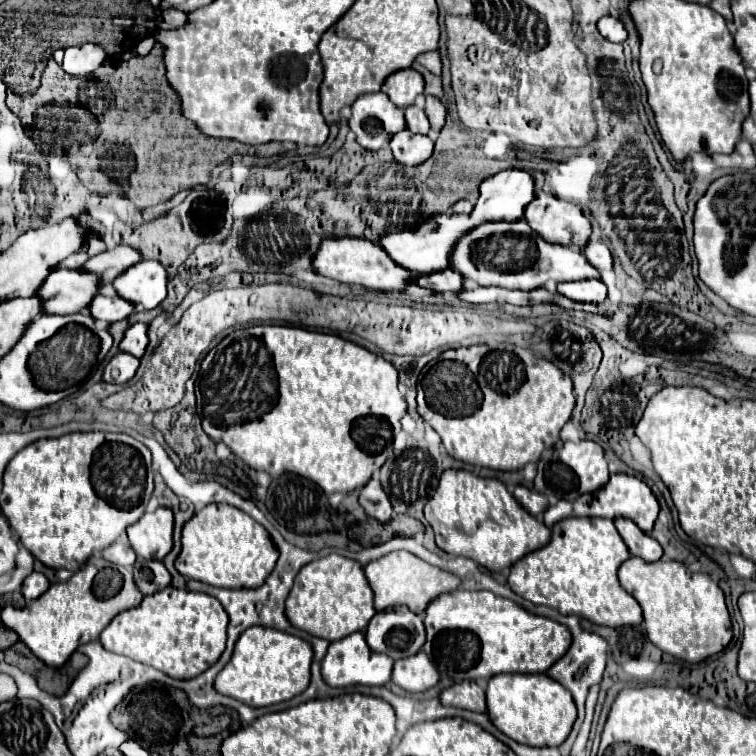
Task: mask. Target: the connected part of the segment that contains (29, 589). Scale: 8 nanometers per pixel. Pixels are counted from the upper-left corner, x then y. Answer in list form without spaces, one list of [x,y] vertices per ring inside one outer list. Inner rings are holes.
[[[32,572],[26,580],[24,580],[24,584],[22,584],[22,594],[24,594],[24,598],[26,600],[36,600],[40,594],[44,594],[44,590],[48,590],[48,580],[46,580],[46,576],[44,574],[40,574],[40,572]]]

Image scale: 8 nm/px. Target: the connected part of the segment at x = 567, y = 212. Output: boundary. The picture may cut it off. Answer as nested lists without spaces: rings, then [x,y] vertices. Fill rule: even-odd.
[[[536,192],[524,218],[532,230],[554,244],[584,248],[592,234],[590,220],[578,206],[546,192]]]

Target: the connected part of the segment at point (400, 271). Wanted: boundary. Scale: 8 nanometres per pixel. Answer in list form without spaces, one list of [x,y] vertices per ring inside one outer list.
[[[328,238],[322,242],[320,250],[314,256],[314,268],[318,274],[344,282],[344,284],[358,284],[368,290],[378,292],[392,292],[392,290],[404,290],[412,284],[414,274],[398,264],[384,252],[384,248],[378,242],[372,240],[360,240],[360,238]]]

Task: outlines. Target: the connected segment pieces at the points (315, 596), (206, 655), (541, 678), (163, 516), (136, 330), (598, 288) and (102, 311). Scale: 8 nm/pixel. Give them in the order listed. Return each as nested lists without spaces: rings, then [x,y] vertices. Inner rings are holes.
[[[340,554],[308,562],[296,574],[294,586],[286,600],[286,618],[290,624],[328,642],[342,640],[352,632],[364,632],[374,614],[374,594],[366,582],[362,566]]]
[[[166,586],[152,596],[144,596],[140,606],[120,612],[102,630],[100,642],[106,650],[148,664],[172,678],[196,678],[224,652],[226,626],[228,616],[214,596]]]
[[[500,674],[488,680],[486,714],[500,732],[516,742],[560,746],[576,720],[576,704],[572,694],[548,674]]]
[[[160,506],[152,514],[144,514],[136,524],[132,524],[126,534],[132,550],[140,558],[162,560],[172,548],[172,510]]]
[[[142,322],[128,328],[124,340],[120,342],[122,352],[128,352],[128,354],[138,356],[138,358],[144,356],[146,346],[148,346],[148,324],[142,324]]]
[[[580,280],[580,282],[564,282],[558,284],[558,294],[576,300],[576,302],[590,302],[602,304],[606,300],[606,284],[600,280]]]
[[[98,294],[90,304],[90,314],[96,320],[104,320],[104,322],[110,322],[110,324],[128,318],[132,312],[134,312],[134,304],[120,298],[120,296]]]

